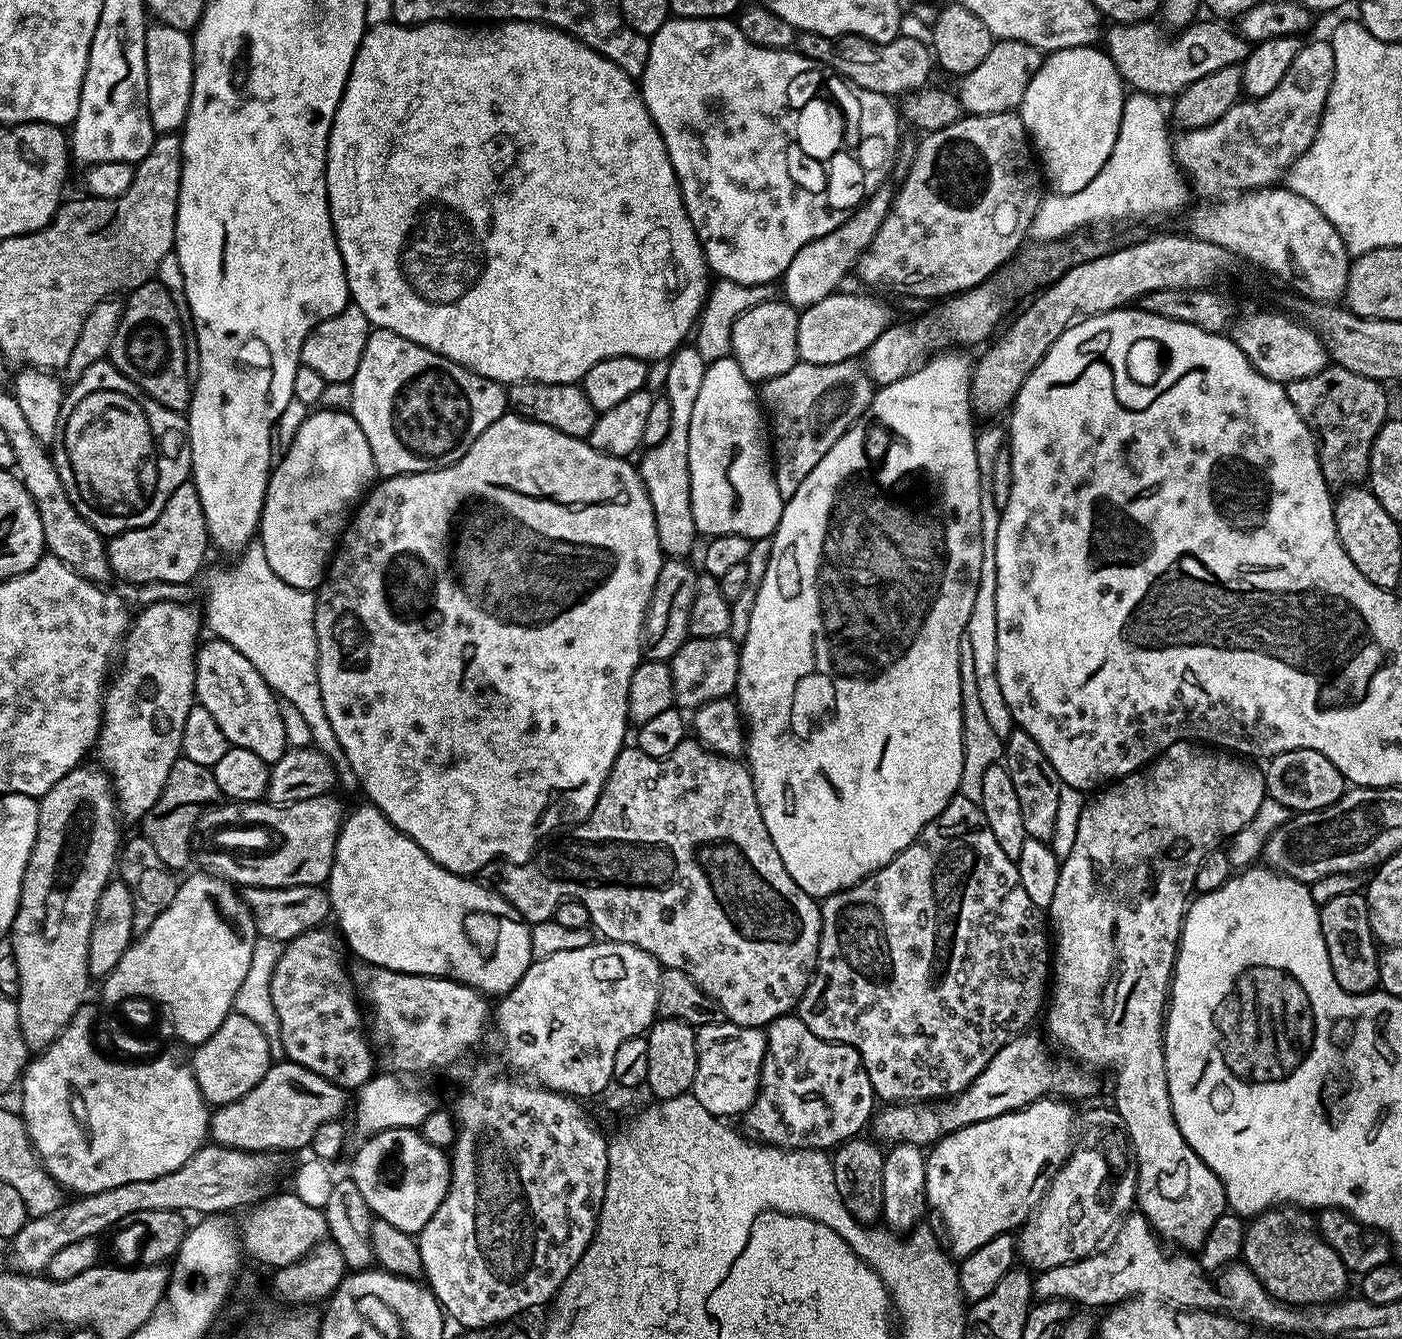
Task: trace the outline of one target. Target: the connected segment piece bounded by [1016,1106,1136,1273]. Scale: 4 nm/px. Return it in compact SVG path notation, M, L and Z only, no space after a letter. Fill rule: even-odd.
M1108 1106L1108 1108L1096 1108L1088 1116L1088 1121L1084 1124L1084 1133L1079 1133L1078 1139L1075 1141L1072 1149L1072 1154L1069 1156L1063 1166L1058 1170L1058 1174L1050 1182L1050 1186L1046 1190L1046 1194L1042 1198L1042 1202L1032 1211L1032 1215L1029 1216L1028 1221L1025 1224L1021 1224L1018 1229L1018 1235L1016 1236L1016 1251L1019 1259L1023 1261L1029 1269L1035 1270L1037 1273L1050 1270L1054 1266L1066 1266L1070 1262L1075 1260L1081 1260L1087 1256L1093 1255L1101 1247L1100 1239L1107 1234L1108 1231L1113 1228L1117 1223L1118 1218L1123 1217L1125 1213L1129 1211L1136 1204L1136 1162L1135 1159L1128 1158L1128 1161L1124 1161L1124 1152L1126 1156L1126 1129L1123 1124L1120 1123L1120 1115L1116 1113L1115 1107Z

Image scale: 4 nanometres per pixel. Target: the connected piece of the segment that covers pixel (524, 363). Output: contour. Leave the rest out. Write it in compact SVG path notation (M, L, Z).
M431 20L431 21L430 21L430 22L426 22L426 23L425 23L425 24L413 24L413 25L411 25L411 26L409 26L409 25L407 25L407 24L398 24L398 23L395 23L395 22L389 22L389 23L386 23L386 24L374 24L374 25L371 25L371 27L369 27L369 28L368 28L368 29L367 29L367 31L365 31L365 33L364 33L364 37L362 37L362 39L360 39L360 44L359 44L359 46L357 46L357 47L356 47L356 57L355 57L355 58L354 58L354 62L353 62L353 63L352 63L352 65L351 65L351 66L350 66L350 74L349 74L349 75L348 75L348 81L347 81L347 82L346 82L346 86L345 86L345 87L344 87L344 93L343 93L343 94L342 94L342 98L341 98L341 99L340 99L340 105L339 105L339 106L338 106L338 110L337 110L337 111L336 111L336 113L335 113L335 114L334 114L334 122L333 122L333 123L332 123L332 129L331 129L331 130L330 130L330 138L329 138L329 139L328 139L328 171L327 171L327 173L328 173L328 209L329 209L329 210L330 210L330 214L331 214L331 215L332 215L332 228L333 228L333 229L334 229L334 231L335 231L335 232L336 232L336 241L337 241L337 242L338 242L338 246L339 246L339 247L340 247L340 253L341 253L341 254L342 254L342 262L343 262L343 263L344 263L344 273L345 273L345 274L346 274L346 278L347 278L347 279L348 279L348 294L349 294L349 297L350 297L350 300L351 300L351 303L353 303L353 304L357 304L357 306L359 306L359 307L360 307L360 309L361 309L361 310L362 310L362 314L366 314L366 318L367 318L367 319L368 319L368 323L369 323L369 325L372 325L372 326L375 326L375 327L377 327L377 328L385 328L385 329L386 329L386 330L390 330L390 331L391 331L391 332L393 332L393 333L394 333L394 334L398 334L398 335L399 335L399 336L401 336L401 337L402 337L402 338L406 338L406 339L407 339L407 340L409 340L409 341L410 341L410 342L414 342L414 343L415 343L415 344L417 344L417 345L418 345L418 346L422 346L422 347L423 347L423 348L425 348L425 349L426 349L426 350L430 350L430 351L431 351L431 352L436 352L436 353L438 353L438 355L439 355L439 356L446 356L446 357L448 357L448 359L449 359L449 360L452 360L452 361L454 361L454 363L456 363L456 364L461 364L461 366L463 366L463 368L469 368L469 370L471 370L471 372L477 372L477 374L478 374L478 375L479 375L479 376L485 376L485 377L486 377L486 378L490 378L490 379L491 379L491 380L497 380L497 382L498 382L498 383L500 383L500 384L502 384L502 385L505 385L505 386L507 386L507 385L510 385L510 384L517 384L517 383L518 383L518 382L522 382L522 381L523 381L523 380L533 380L533 381L534 381L534 382L558 382L558 383L559 383L559 384L575 384L575 383L577 383L577 382L580 382L580 381L583 381L583 378L584 378L584 375L585 375L585 374L586 374L586 370L590 370L590 366L594 366L594 365L595 365L595 364L597 364L597 363L598 363L598 362L602 362L602 361L603 361L603 360L605 360L605 359L606 359L606 358L614 358L614 357L615 357L615 356L633 356L633 357L634 357L634 358L642 358L642 359L643 359L643 360L647 360L647 361L649 361L649 362L655 362L655 360L661 360L661 362L664 362L664 361L667 361L667 360L668 360L668 359L669 359L669 357L671 357L671 355L672 355L672 353L673 353L673 352L675 352L675 351L676 351L676 349L677 349L677 348L679 348L679 347L681 347L681 345L683 345L683 344L684 344L684 343L685 343L685 341L687 341L687 340L684 340L684 339L686 339L686 338L687 338L687 336L688 336L688 339L689 339L689 336L690 336L690 333L691 333L691 332L692 332L692 331L693 331L693 329L695 329L695 328L696 328L696 327L697 327L697 321L698 321L698 320L699 320L699 318L700 318L700 316L701 316L701 312L702 312L702 310L703 310L703 308L704 308L704 304L705 304L705 300L706 300L706 299L707 299L707 297L708 297L708 294L709 294L709 291L710 291L710 279L709 279L709 280L708 280L708 276L709 276L709 277L710 277L710 269L709 269L709 267L708 267L708 263L707 263L707 262L706 262L706 258L705 258L705 257L704 257L704 251L703 251L703 250L702 250L702 246L701 246L701 245L700 245L700 239L699 239L699 238L698 238L698 234L697 234L697 233L696 233L696 231L695 231L695 230L694 230L694 226L693 226L693 225L692 225L692 223L691 223L691 222L690 222L690 218L689 218L689 217L688 217L688 212L687 212L687 211L686 211L686 209L684 209L684 199L683 199L683 198L682 198L682 194L681 194L681 193L680 193L680 184L679 184L679 183L678 183L678 182L677 182L677 181L676 181L676 175L675 175L675 174L674 174L674 166L673 166L673 165L672 165L672 163L671 163L671 162L670 162L670 158L669 158L669 157L668 157L668 155L667 155L667 154L666 154L666 146L665 146L665 145L664 145L664 143L663 143L663 142L662 142L662 134L661 134L661 133L660 133L660 132L659 132L659 131L658 131L658 130L657 130L657 129L656 129L656 124L655 124L655 123L654 123L654 122L653 122L653 120L652 120L652 119L651 119L651 118L650 118L650 114L649 114L649 113L648 113L648 111L647 111L647 110L646 110L646 106L645 106L645 105L644 105L644 97L643 97L643 96L641 96L641 95L640 95L640 93L639 93L639 91L638 91L638 84L637 84L637 81L636 81L636 80L635 80L635 79L633 79L633 77L631 77L631 76L628 76L628 75L626 75L626 73L624 73L624 72L623 72L623 70L622 70L622 69L620 69L620 68L619 68L619 66L618 66L618 65L617 65L617 64L615 64L615 63L614 63L614 62L610 62L610 61L609 61L609 60L607 60L607 59L606 59L606 57L605 57L605 56L603 56L603 55L602 55L602 54L598 54L598 53L597 53L597 52L596 52L596 51L594 51L594 49L593 49L593 48L591 48L591 47L590 47L590 46L586 46L586 45L585 45L585 44L583 44L583 42L582 42L582 41L581 41L581 40L577 40L577 39L576 39L576 37L575 37L575 36L569 36L569 35L568 35L568 33L567 33L567 32L561 32L561 31L560 31L560 29L559 29L559 28L549 28L549 27L548 27L548 25L547 25L547 24L533 24L533 23L532 23L532 21L530 21L530 20L506 20L506 21L503 21L503 22L496 22L496 23L493 23L493 24L492 24L492 25L491 25L491 27L488 27L488 26L469 26L469 25L468 25L468 24L467 24L467 23L464 23L464 22L453 22L453 21L450 21L450 20Z

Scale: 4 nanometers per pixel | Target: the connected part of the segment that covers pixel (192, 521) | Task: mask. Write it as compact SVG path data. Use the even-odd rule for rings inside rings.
M186 482L182 486L178 486L178 490L174 490L174 494L170 494L162 514L158 514L158 518L154 518L154 522L113 536L107 541L107 545L108 561L112 567L113 577L121 576L121 581L130 584L148 584L153 580L159 584L187 585L188 580L194 579L199 574L200 567L204 564L204 555L207 554L208 548L210 549L206 518L202 514L202 502L198 498L195 484Z

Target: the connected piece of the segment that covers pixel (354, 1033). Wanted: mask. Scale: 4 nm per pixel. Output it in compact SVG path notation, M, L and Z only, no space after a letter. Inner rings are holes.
M328 926L311 928L281 947L280 957L272 971L270 998L274 1002L274 1014L278 1014L280 1031L278 1044L284 1047L283 1055L292 1063L326 1078L331 1084L337 1084L339 1088L355 1090L361 1088L374 1075L372 1069L374 1048L365 1029L364 1032L360 1029L361 1005L358 1003L353 981L351 984L347 974L344 973L346 952L342 947L341 937L331 927L329 928Z

